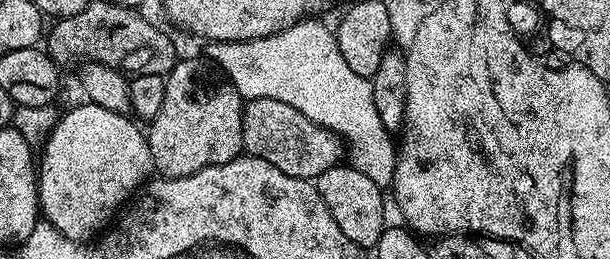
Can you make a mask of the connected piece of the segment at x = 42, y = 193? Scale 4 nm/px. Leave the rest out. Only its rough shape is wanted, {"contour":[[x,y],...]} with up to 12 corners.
{"contour":[[90,103],[37,157],[46,224],[87,243],[152,176],[146,132]]}

